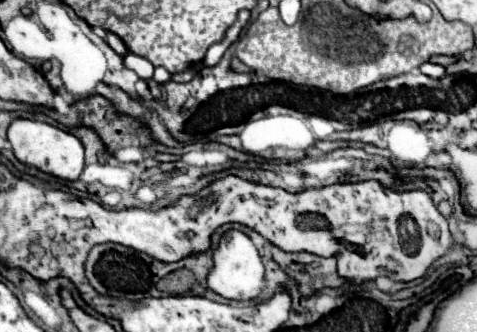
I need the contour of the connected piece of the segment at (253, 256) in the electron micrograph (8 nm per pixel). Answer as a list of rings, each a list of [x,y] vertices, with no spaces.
[[[228,231],[220,239],[218,249],[214,251],[214,267],[208,275],[208,287],[218,293],[224,299],[234,299],[234,301],[250,301],[258,299],[262,289],[264,289],[264,263],[258,255],[258,249],[250,241],[248,235],[242,231]]]

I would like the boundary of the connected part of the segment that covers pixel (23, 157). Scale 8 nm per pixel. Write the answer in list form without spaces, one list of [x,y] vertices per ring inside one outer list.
[[[14,119],[8,127],[8,141],[10,141],[14,157],[18,161],[26,163],[28,167],[36,167],[48,175],[54,175],[58,179],[76,181],[84,169],[82,143],[74,135],[70,135],[58,127],[52,127],[48,123],[30,121],[30,119]]]

